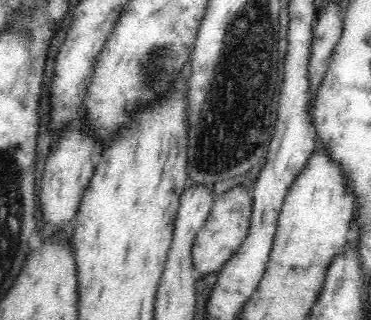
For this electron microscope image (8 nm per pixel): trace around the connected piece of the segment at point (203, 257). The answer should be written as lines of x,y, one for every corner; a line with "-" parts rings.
232,187
226,192
217,194
213,199
209,216
202,229
197,233
192,246
193,274
199,271
200,277
207,273
216,273
236,253
242,245
250,227
252,213
252,198
246,187

